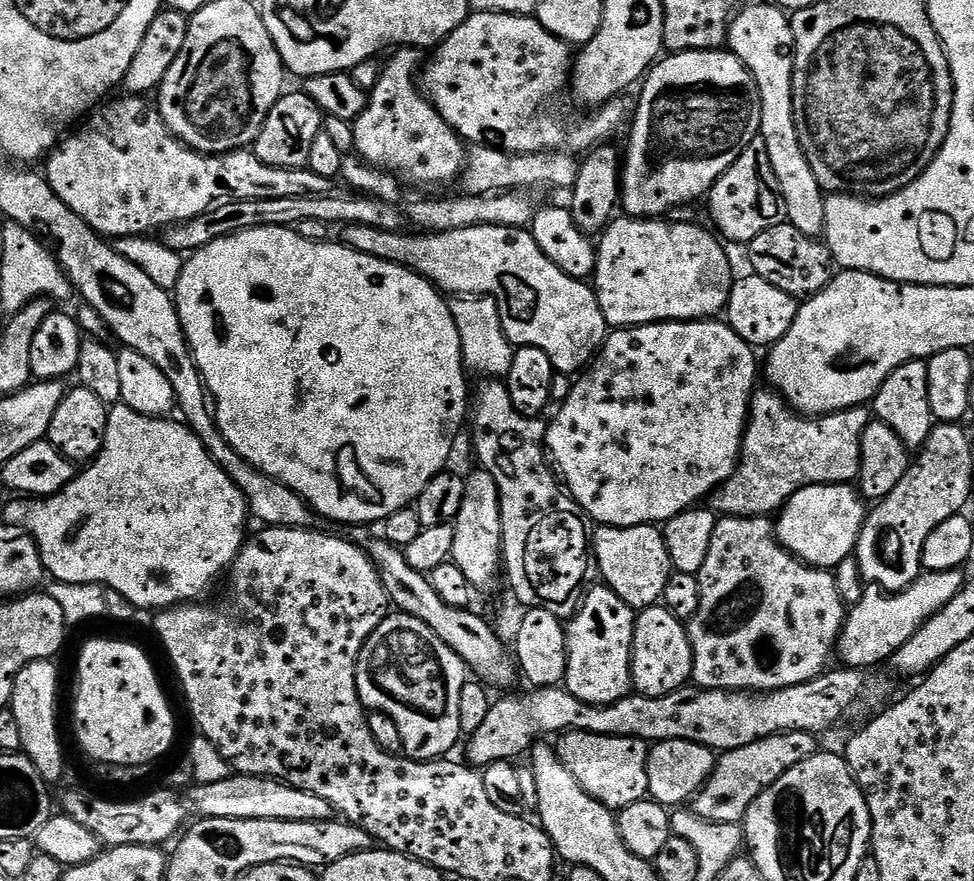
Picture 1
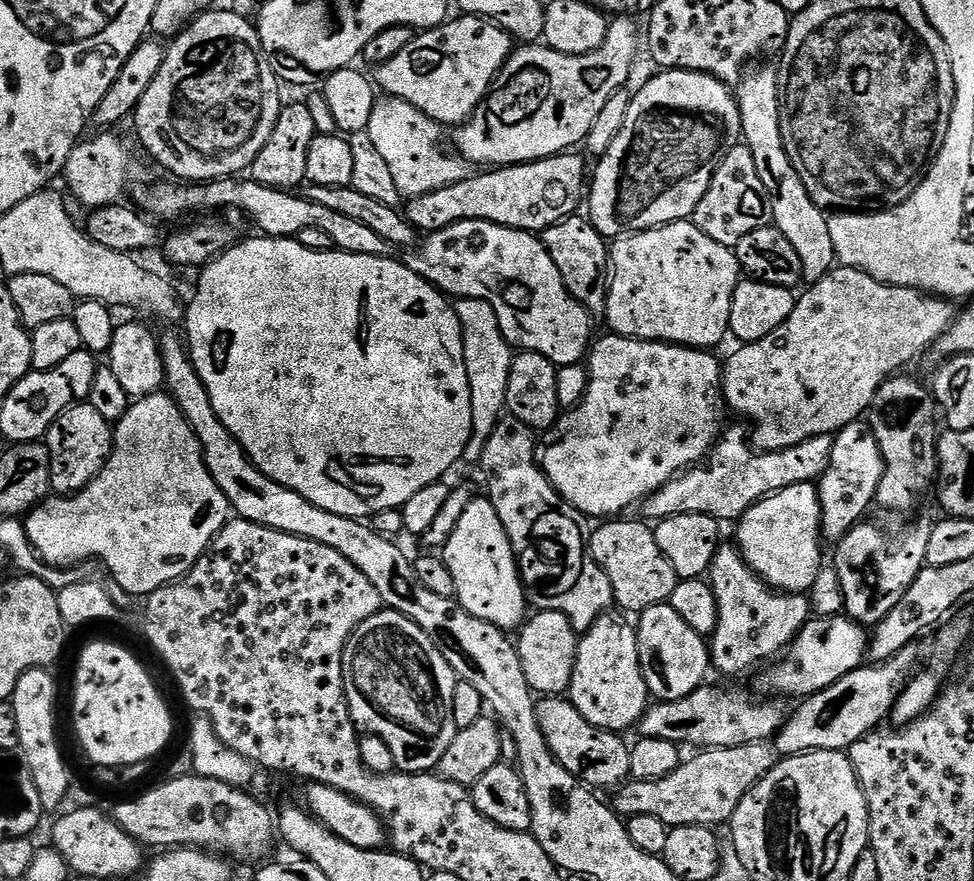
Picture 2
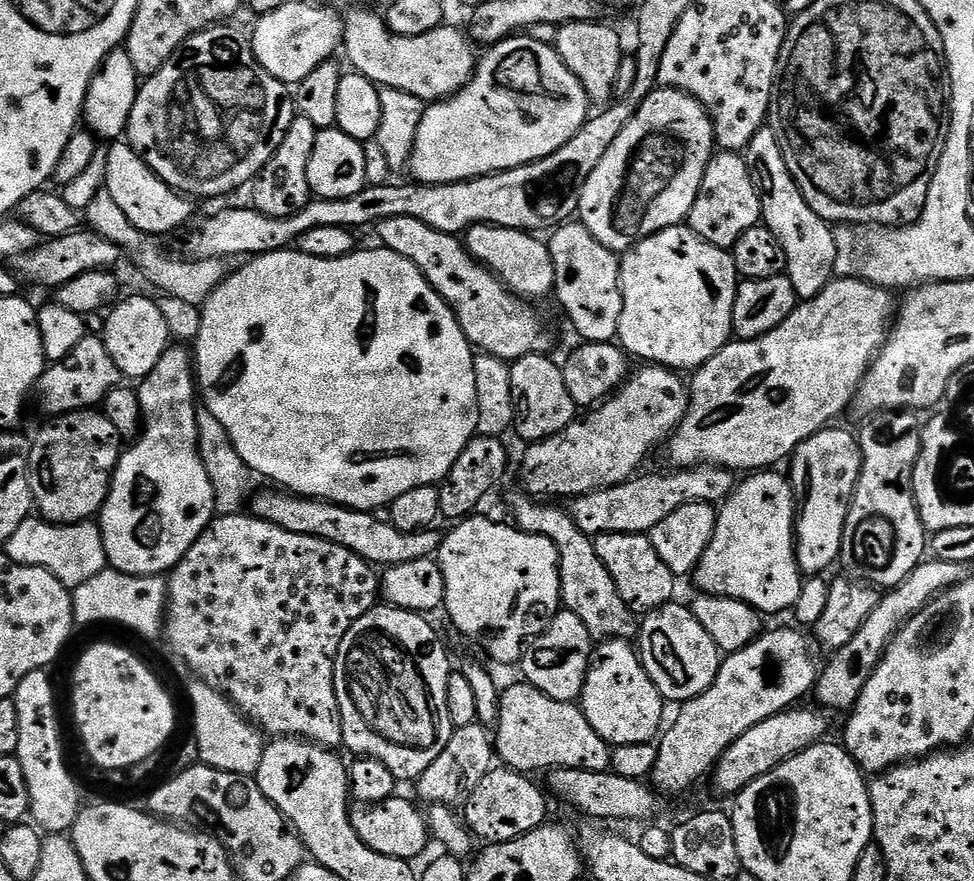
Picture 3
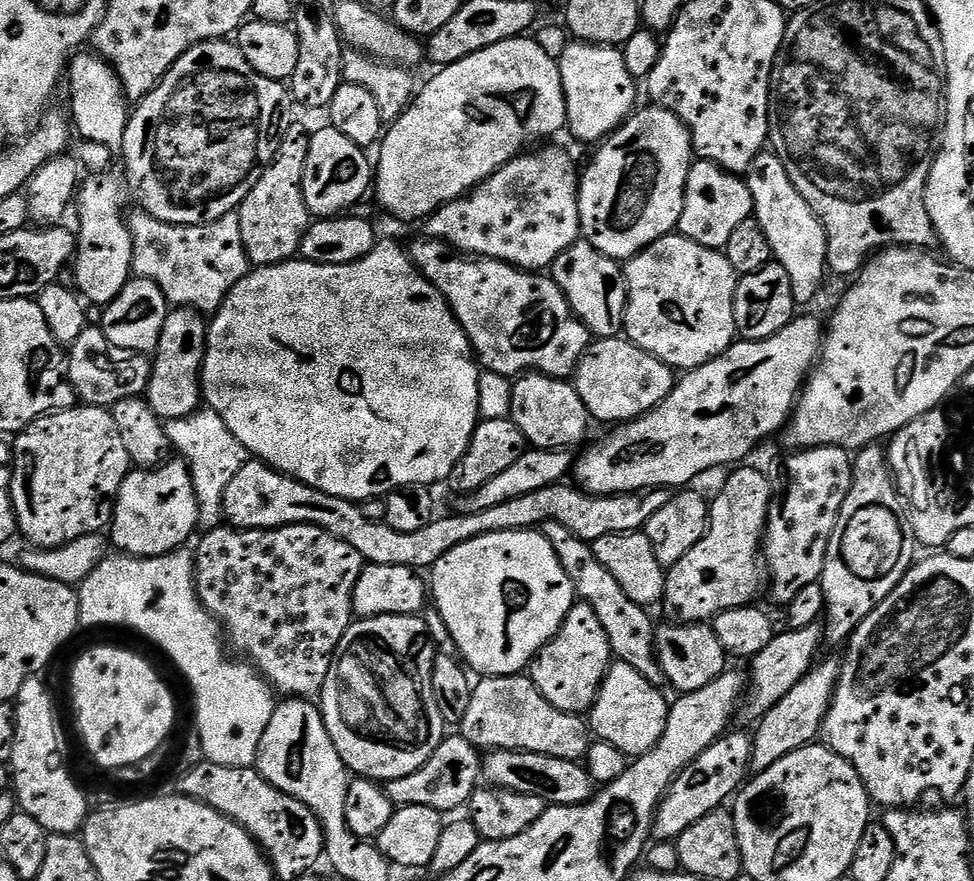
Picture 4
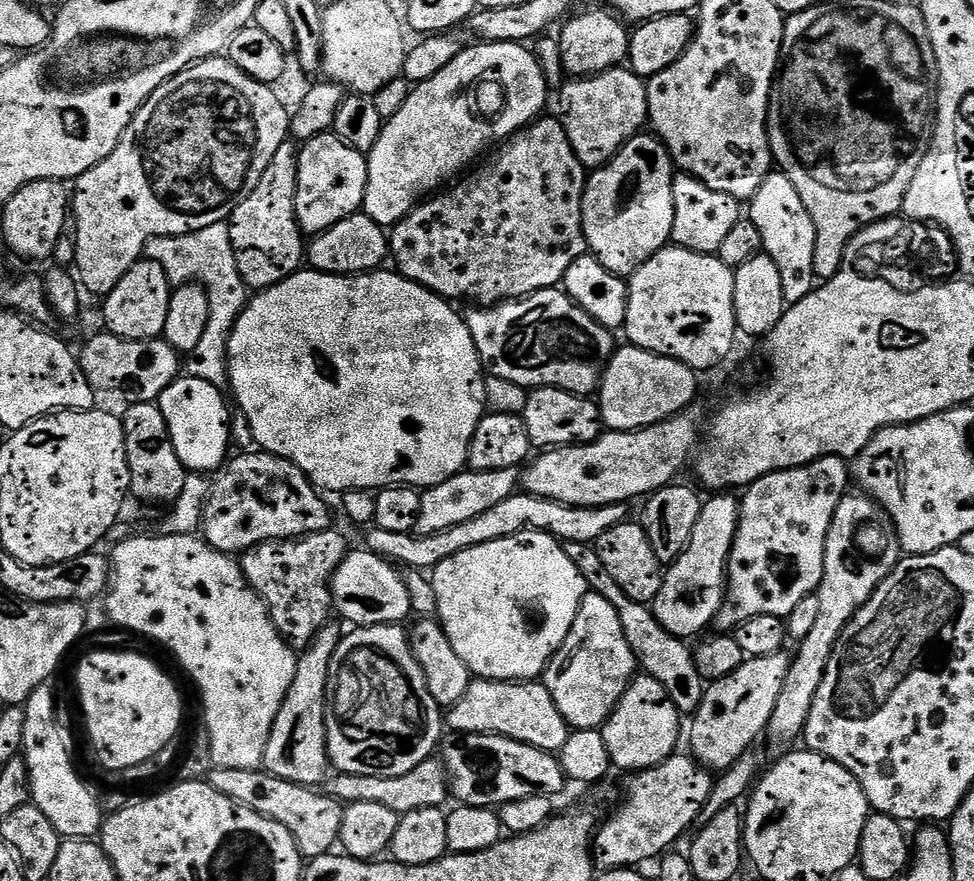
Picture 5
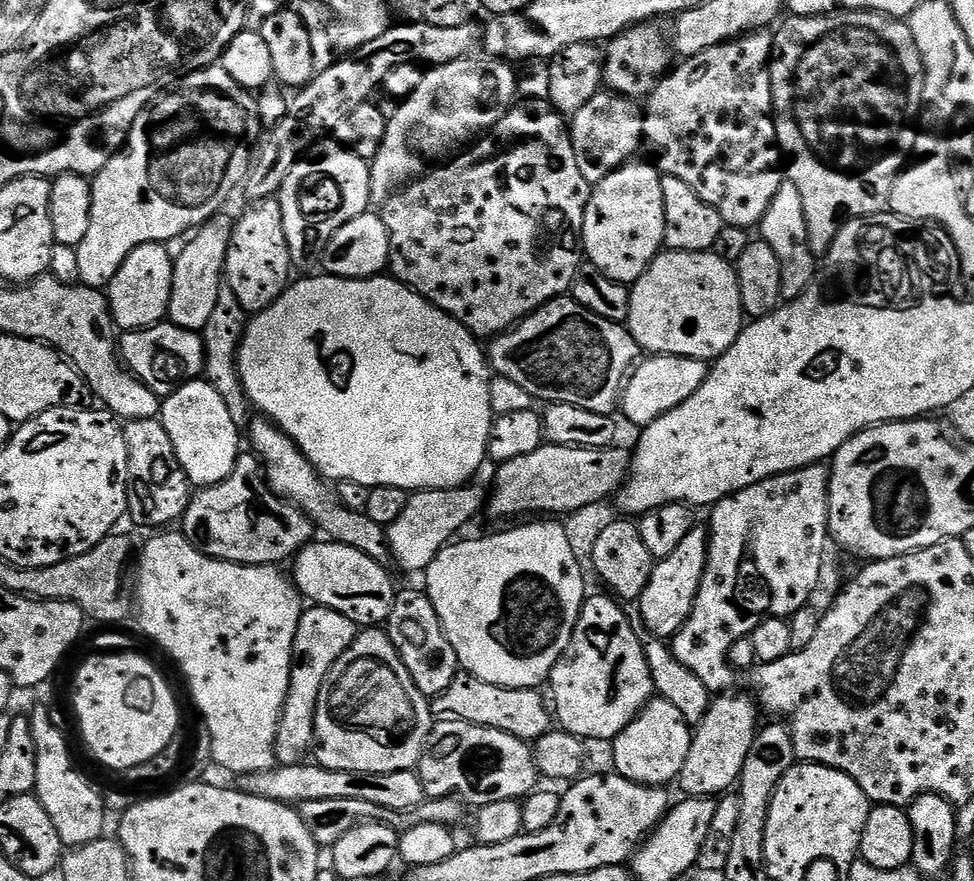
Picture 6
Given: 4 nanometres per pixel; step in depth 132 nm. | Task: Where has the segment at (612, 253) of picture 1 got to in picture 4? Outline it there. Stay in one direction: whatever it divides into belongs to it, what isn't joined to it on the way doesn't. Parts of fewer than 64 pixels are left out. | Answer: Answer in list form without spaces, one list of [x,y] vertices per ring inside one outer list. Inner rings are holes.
[[[669,234],[627,261],[624,279],[628,281],[627,339],[672,369],[701,368],[737,339],[734,294],[738,277],[723,251]]]

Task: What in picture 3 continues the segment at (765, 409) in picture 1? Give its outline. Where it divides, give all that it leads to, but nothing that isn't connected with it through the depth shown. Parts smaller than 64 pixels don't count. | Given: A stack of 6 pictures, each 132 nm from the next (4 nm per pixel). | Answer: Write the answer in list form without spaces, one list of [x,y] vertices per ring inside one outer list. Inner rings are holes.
[[[701,466],[699,468],[686,468],[683,470],[667,470],[668,472],[652,472],[649,476],[637,474],[625,484],[614,484],[611,488],[603,488],[590,494],[582,494],[571,501],[570,514],[582,534],[590,537],[598,537],[602,534],[647,534],[658,526],[658,522],[664,521],[674,510],[682,506],[702,502],[703,504],[719,505],[737,486],[737,473],[728,468],[715,466]]]

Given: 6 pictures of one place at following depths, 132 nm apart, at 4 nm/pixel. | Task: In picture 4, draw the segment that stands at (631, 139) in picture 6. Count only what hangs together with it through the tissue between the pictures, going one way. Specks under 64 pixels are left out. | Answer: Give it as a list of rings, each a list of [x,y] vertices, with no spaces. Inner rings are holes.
[[[570,42],[560,55],[558,63],[566,98],[567,131],[572,131],[573,138],[584,144],[599,145],[633,115],[637,107],[638,82],[632,77],[630,70],[626,70],[623,51],[606,44]]]

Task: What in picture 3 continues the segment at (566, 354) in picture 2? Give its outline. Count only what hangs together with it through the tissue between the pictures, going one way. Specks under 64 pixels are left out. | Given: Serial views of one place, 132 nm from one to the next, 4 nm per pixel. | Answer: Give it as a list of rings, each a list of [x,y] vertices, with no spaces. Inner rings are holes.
[[[473,224],[463,233],[464,247],[479,264],[490,269],[495,276],[499,276],[501,282],[511,292],[529,302],[540,302],[543,296],[551,297],[556,287],[556,275],[554,274],[554,262],[550,258],[550,250],[547,243],[539,235],[522,232],[519,228],[495,228],[493,224]]]

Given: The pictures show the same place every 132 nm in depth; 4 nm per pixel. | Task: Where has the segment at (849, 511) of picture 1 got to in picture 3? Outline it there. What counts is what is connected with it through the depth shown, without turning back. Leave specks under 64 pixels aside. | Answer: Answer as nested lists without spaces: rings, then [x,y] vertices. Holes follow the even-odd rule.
[[[761,470],[745,475],[743,479],[737,483],[736,489],[730,493],[727,498],[719,505],[716,514],[716,529],[714,530],[714,538],[710,538],[710,546],[706,546],[706,554],[702,554],[702,558],[698,562],[694,573],[694,581],[700,587],[699,591],[705,596],[725,596],[726,598],[734,598],[746,602],[752,608],[761,614],[767,612],[784,612],[795,609],[798,602],[798,594],[802,583],[802,573],[799,568],[799,562],[796,560],[796,522],[798,519],[798,496],[792,493],[792,484],[784,476],[779,476],[776,470]]]

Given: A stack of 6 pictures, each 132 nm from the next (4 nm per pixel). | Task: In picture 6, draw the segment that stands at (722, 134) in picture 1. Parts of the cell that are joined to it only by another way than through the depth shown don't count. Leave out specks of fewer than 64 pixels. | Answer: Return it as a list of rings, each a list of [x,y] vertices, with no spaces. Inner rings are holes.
[[[640,158],[633,159],[618,170],[614,170],[614,174],[602,178],[602,182],[595,184],[592,196],[588,199],[582,226],[582,252],[587,263],[602,270],[606,278],[614,278],[614,282],[629,286],[635,284],[638,278],[642,278],[642,274],[664,248],[666,210],[662,206],[662,182],[660,181],[662,173],[655,163],[647,163],[643,164]]]

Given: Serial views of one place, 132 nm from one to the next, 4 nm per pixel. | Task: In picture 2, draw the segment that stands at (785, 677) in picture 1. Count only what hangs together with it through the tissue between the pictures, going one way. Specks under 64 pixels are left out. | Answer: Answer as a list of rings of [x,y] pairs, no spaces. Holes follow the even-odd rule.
[[[721,543],[710,569],[714,598],[718,598],[718,626],[710,637],[710,664],[724,676],[740,676],[743,672],[751,673],[787,653],[813,611],[807,595],[781,592],[764,583],[744,560],[739,547],[729,544]]]

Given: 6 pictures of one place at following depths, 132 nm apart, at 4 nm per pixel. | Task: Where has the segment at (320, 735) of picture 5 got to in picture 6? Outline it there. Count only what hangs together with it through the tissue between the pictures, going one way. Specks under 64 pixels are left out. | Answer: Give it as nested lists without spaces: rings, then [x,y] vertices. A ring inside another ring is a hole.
[[[319,606],[305,607],[302,618],[298,622],[298,634],[292,647],[292,673],[290,674],[290,690],[286,694],[286,702],[282,710],[282,718],[276,735],[276,763],[298,764],[304,756],[313,751],[316,742],[314,718],[318,698],[322,694],[322,686],[338,658],[346,654],[348,647],[354,643],[358,635],[358,625],[346,614],[338,610],[330,610]]]

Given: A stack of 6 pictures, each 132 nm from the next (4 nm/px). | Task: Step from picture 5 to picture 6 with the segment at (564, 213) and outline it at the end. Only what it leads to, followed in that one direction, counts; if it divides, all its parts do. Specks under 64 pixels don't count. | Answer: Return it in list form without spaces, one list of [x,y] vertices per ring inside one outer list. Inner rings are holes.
[[[547,100],[520,107],[510,109],[487,134],[464,150],[469,152],[461,151],[444,162],[449,164],[425,171],[382,206],[390,234],[391,275],[453,316],[477,338],[495,338],[515,328],[536,308],[565,295],[582,263],[582,226],[593,185],[578,170],[565,117]]]

